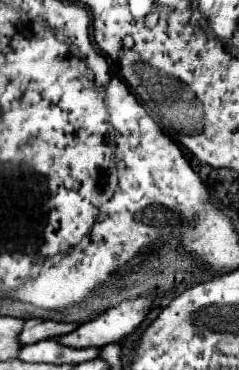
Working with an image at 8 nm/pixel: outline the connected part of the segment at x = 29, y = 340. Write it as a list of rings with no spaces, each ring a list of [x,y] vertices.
[[[31,318],[31,320],[25,320],[23,330],[19,332],[17,340],[19,340],[19,344],[25,346],[25,344],[33,344],[33,342],[39,342],[39,340],[47,340],[47,338],[67,334],[75,328],[77,328],[77,324],[63,324],[63,322],[53,322],[53,320]]]

